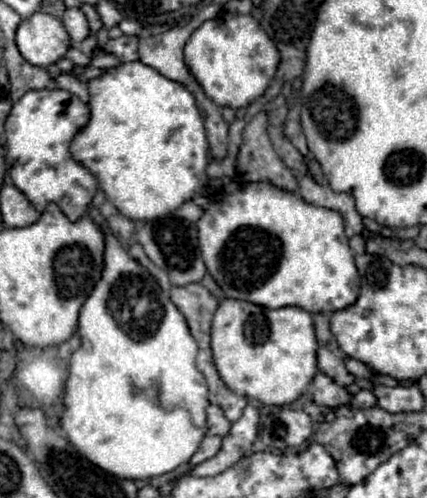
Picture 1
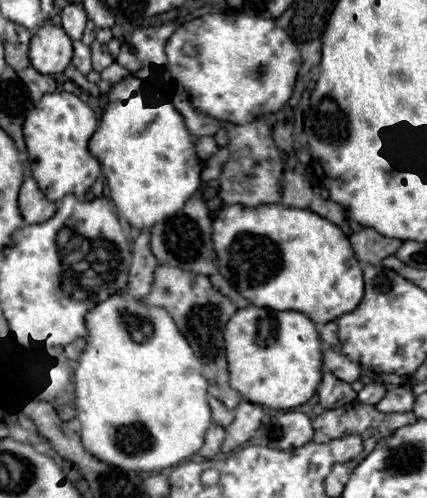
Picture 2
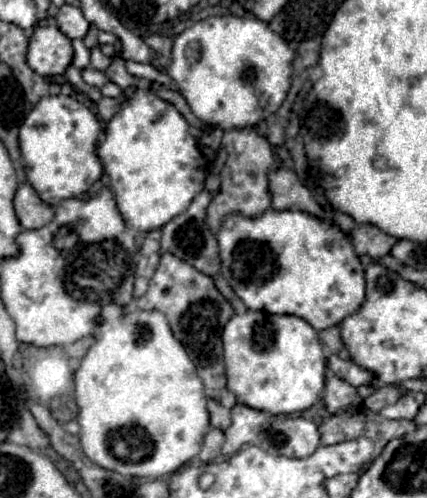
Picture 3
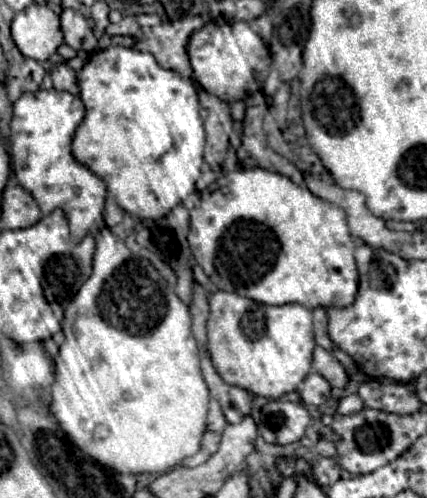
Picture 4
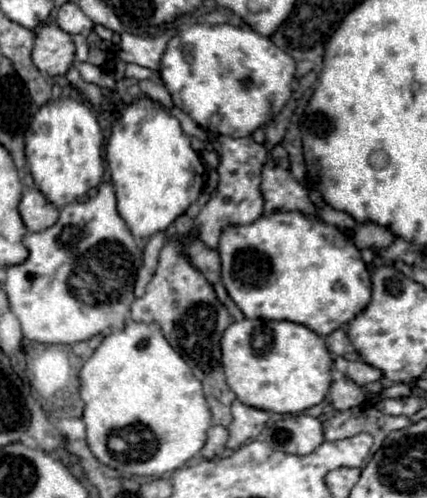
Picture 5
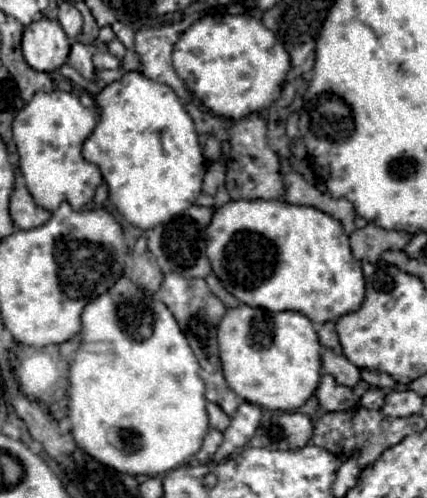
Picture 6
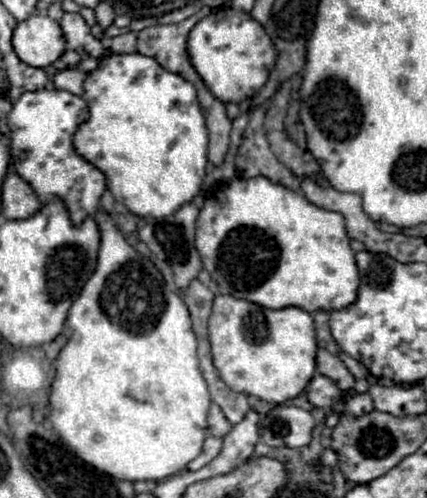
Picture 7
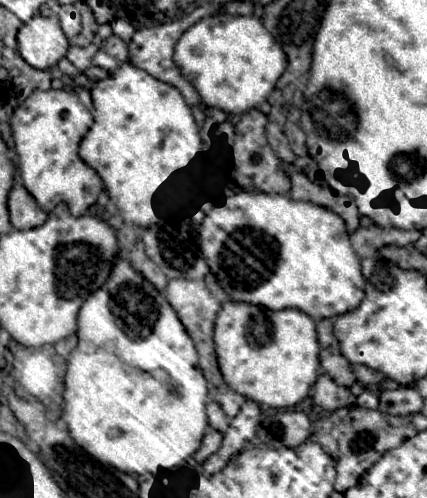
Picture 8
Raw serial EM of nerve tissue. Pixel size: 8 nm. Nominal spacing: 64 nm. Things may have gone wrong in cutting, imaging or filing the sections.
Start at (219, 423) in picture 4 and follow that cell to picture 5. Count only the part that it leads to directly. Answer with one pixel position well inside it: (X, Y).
(222, 414)

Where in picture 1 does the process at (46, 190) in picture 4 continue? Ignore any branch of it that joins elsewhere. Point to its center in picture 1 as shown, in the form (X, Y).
(41, 123)

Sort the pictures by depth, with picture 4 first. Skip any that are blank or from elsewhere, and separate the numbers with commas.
4, 7, 1, 8, 6, 2, 3, 5

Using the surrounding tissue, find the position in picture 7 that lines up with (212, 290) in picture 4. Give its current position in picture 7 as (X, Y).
(213, 289)

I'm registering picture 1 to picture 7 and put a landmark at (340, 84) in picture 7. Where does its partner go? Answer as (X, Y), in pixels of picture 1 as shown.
(337, 84)

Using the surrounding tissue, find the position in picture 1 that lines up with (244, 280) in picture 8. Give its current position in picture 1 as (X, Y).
(246, 281)

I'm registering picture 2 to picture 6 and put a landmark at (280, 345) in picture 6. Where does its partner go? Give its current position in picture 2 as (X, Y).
(282, 342)

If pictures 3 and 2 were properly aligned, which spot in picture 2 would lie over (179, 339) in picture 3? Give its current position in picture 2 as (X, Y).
(182, 338)

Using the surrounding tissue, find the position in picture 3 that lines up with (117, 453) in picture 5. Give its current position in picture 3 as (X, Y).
(115, 455)

